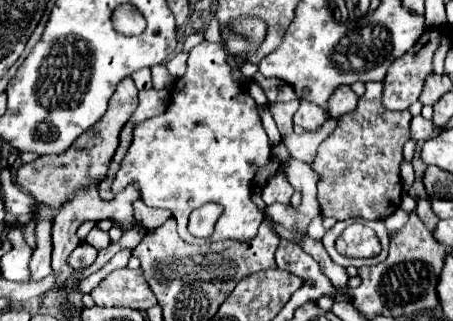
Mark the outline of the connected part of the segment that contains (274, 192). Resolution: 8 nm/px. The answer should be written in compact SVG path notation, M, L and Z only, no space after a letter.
M281 171L277 173L277 177L273 177L273 181L269 181L263 189L263 201L267 205L273 205L273 203L283 203L283 205L289 205L289 199L293 195L293 187L285 181L285 177L281 177Z

